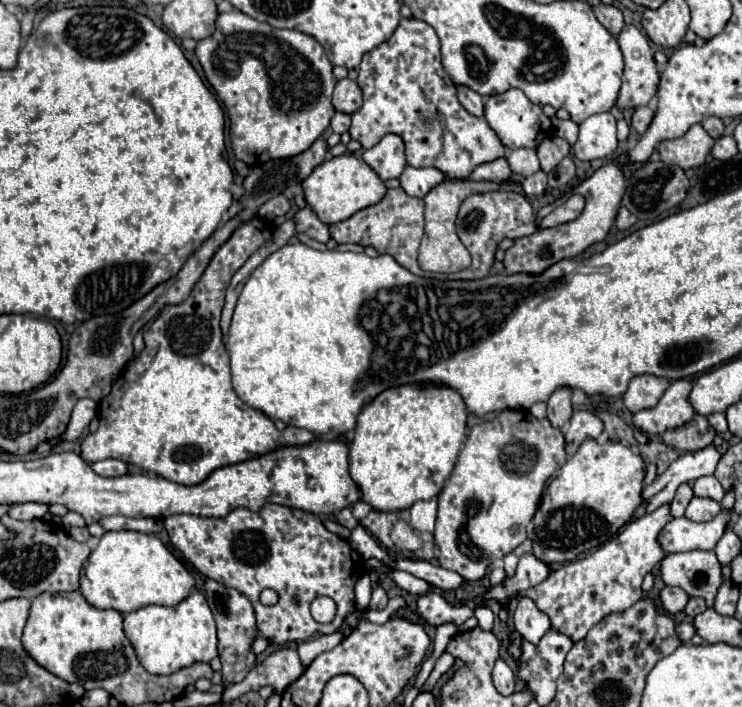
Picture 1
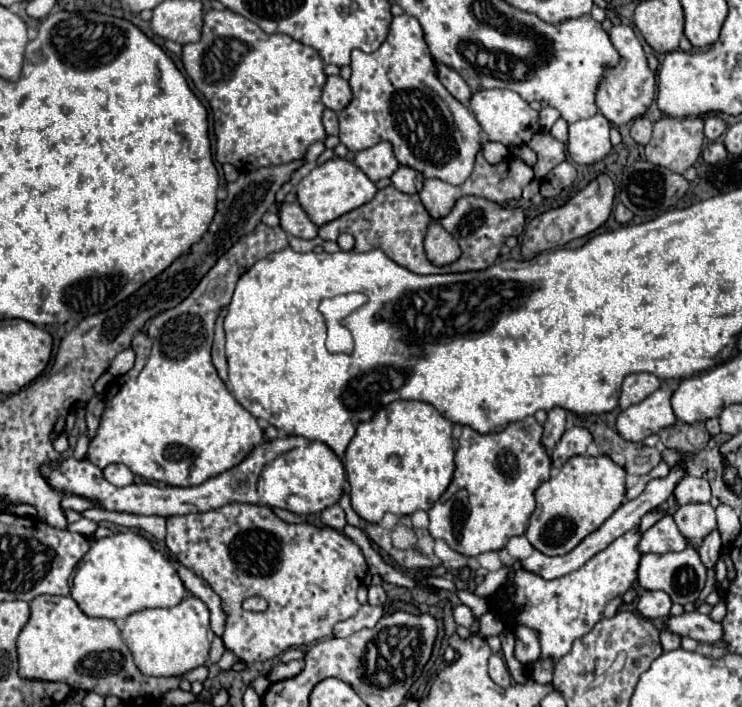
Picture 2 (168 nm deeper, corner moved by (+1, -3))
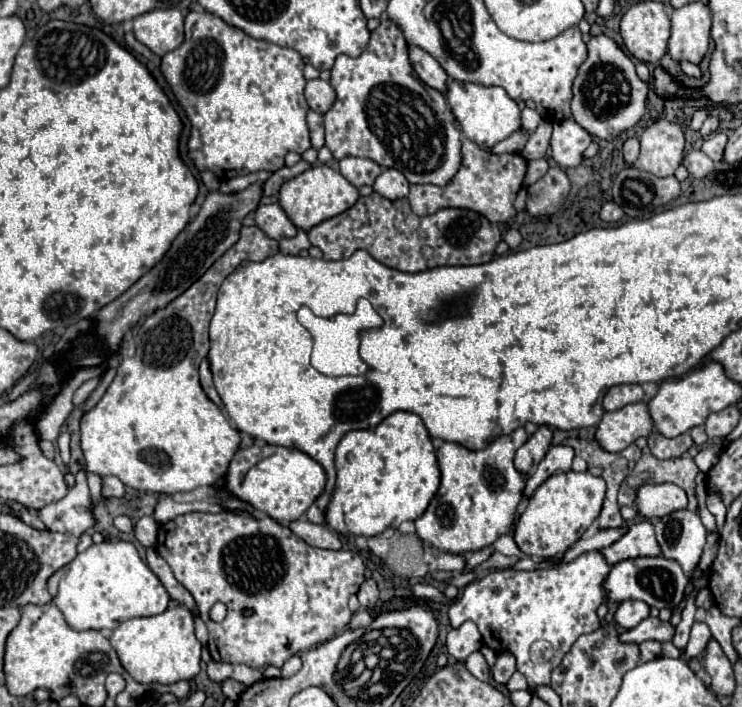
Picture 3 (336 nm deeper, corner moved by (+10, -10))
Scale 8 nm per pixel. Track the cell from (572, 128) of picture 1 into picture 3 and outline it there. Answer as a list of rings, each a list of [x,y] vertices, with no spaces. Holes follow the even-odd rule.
[[[542,121],[538,125],[538,129],[530,135],[526,147],[522,149],[522,157],[524,159],[542,159],[550,147],[550,133],[552,133],[552,125],[548,121]]]

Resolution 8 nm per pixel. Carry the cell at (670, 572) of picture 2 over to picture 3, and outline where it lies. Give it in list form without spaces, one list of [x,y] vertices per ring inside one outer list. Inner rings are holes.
[[[638,557],[638,559],[624,559],[622,563],[616,563],[610,567],[608,577],[602,583],[602,589],[606,591],[606,599],[612,603],[622,601],[644,601],[650,607],[664,609],[674,607],[684,599],[688,577],[682,573],[680,565],[664,559],[664,557]]]

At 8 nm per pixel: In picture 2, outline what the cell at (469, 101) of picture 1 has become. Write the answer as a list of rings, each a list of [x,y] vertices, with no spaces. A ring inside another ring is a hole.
[[[437,66],[437,74],[439,74],[439,80],[441,80],[441,84],[449,90],[449,94],[453,96],[453,98],[457,98],[461,104],[469,104],[469,100],[471,100],[471,96],[473,96],[473,92],[471,92],[471,88],[465,84],[465,80],[455,72],[455,70],[451,70],[451,68],[447,68],[447,66]]]

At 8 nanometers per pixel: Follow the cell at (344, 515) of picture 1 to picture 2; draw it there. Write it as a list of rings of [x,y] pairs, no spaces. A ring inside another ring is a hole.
[[[335,504],[335,506],[331,506],[331,508],[325,508],[325,510],[321,512],[321,520],[323,520],[325,526],[335,528],[335,530],[339,530],[339,532],[341,532],[341,530],[345,528],[345,524],[347,524],[345,512],[341,510],[339,504]]]

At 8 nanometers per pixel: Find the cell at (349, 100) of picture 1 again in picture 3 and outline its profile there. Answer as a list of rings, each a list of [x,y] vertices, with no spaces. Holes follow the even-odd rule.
[[[322,79],[308,81],[306,89],[304,89],[304,95],[306,95],[306,101],[308,101],[310,109],[318,111],[318,113],[326,113],[336,99],[336,93],[334,93],[332,85],[328,81],[322,81]]]

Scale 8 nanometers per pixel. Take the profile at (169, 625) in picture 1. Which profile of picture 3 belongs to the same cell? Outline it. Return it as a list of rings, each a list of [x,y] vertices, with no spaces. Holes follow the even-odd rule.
[[[172,605],[154,617],[138,617],[120,623],[110,637],[110,643],[116,649],[122,667],[138,683],[190,681],[200,673],[200,643],[194,637],[194,617],[190,609],[182,605]]]

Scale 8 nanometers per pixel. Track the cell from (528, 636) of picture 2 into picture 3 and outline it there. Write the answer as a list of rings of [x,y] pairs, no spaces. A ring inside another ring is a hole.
[[[500,653],[496,665],[492,667],[492,679],[498,685],[506,685],[506,681],[512,677],[514,671],[516,671],[516,659],[510,653]]]

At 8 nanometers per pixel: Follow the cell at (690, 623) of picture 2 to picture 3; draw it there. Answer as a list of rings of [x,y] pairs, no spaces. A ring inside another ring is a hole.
[[[646,617],[636,627],[620,633],[622,643],[642,643],[648,639],[664,643],[664,641],[672,641],[672,637],[674,637],[674,627],[670,623],[660,621],[658,617]]]

